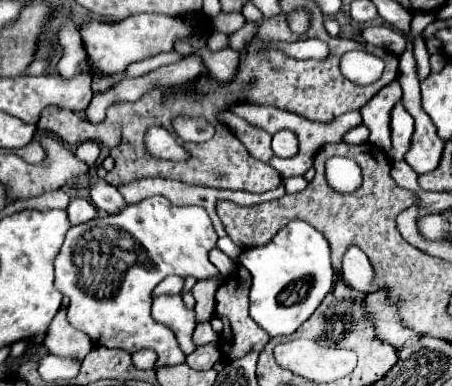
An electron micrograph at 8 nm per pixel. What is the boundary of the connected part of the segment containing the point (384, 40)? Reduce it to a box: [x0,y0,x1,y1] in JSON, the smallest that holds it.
[362,25,406,55]

